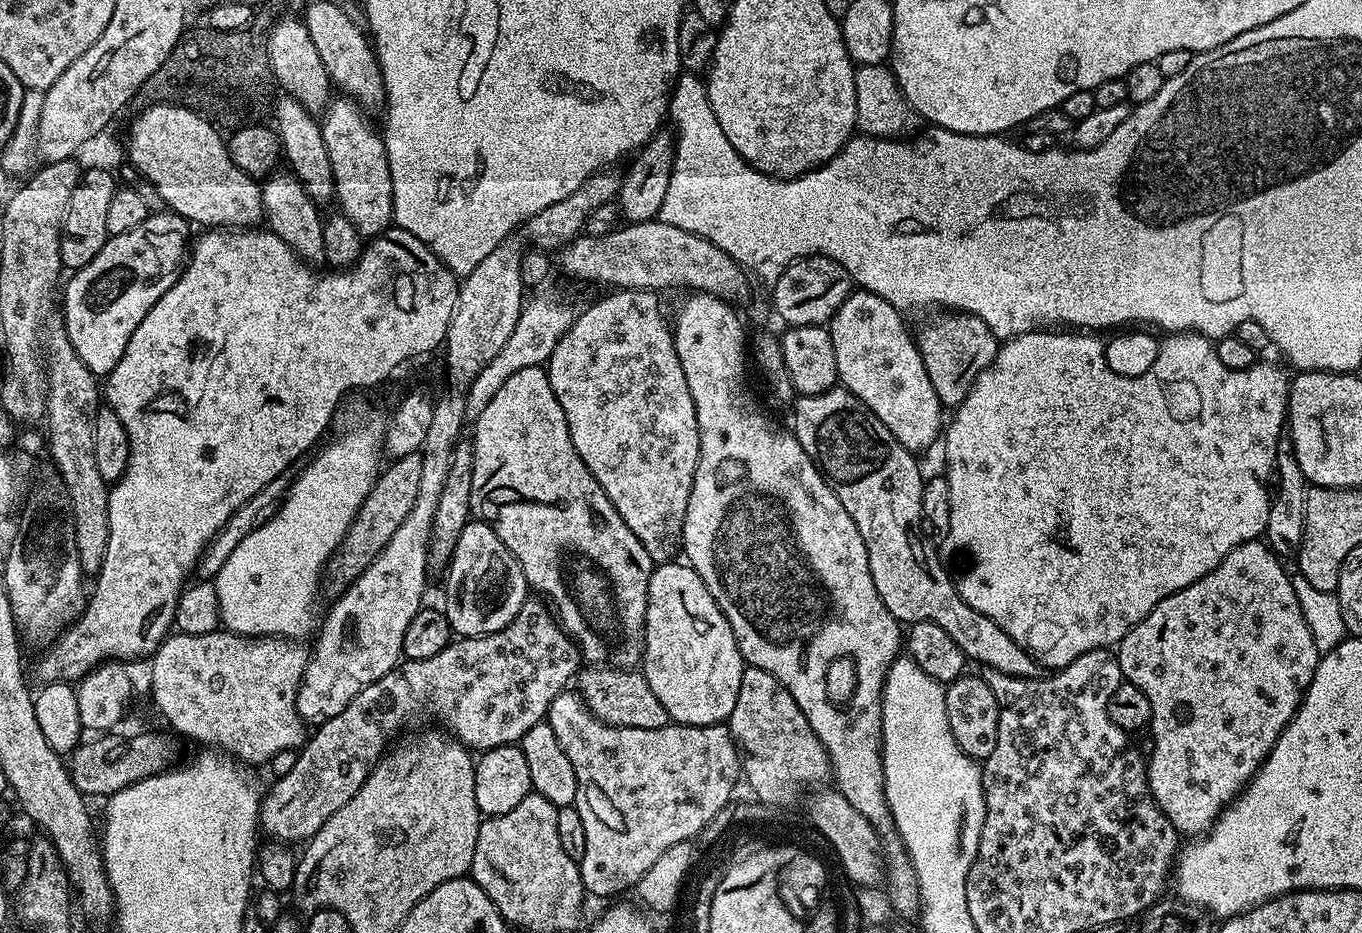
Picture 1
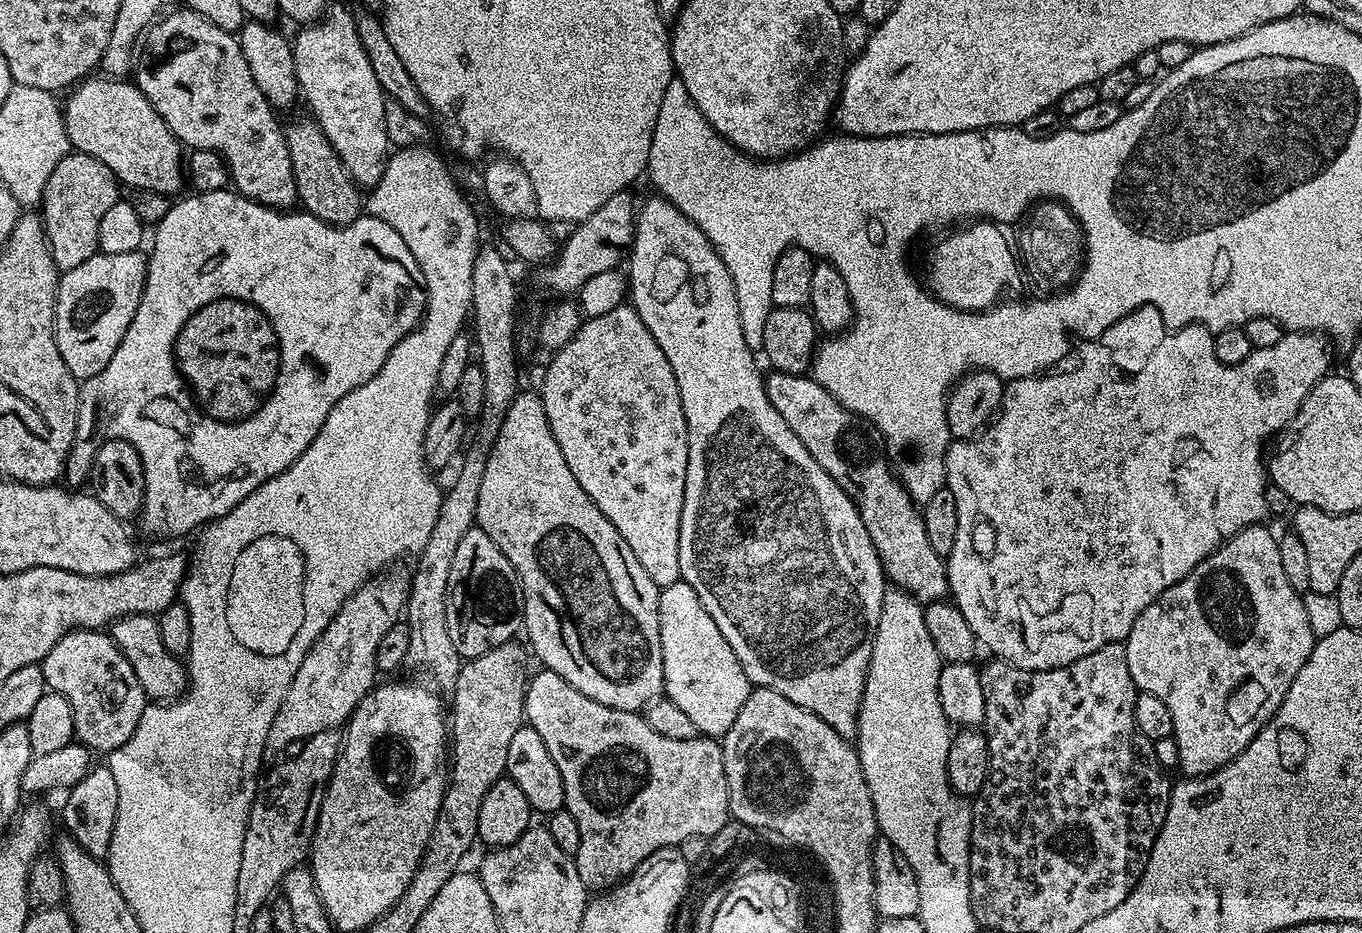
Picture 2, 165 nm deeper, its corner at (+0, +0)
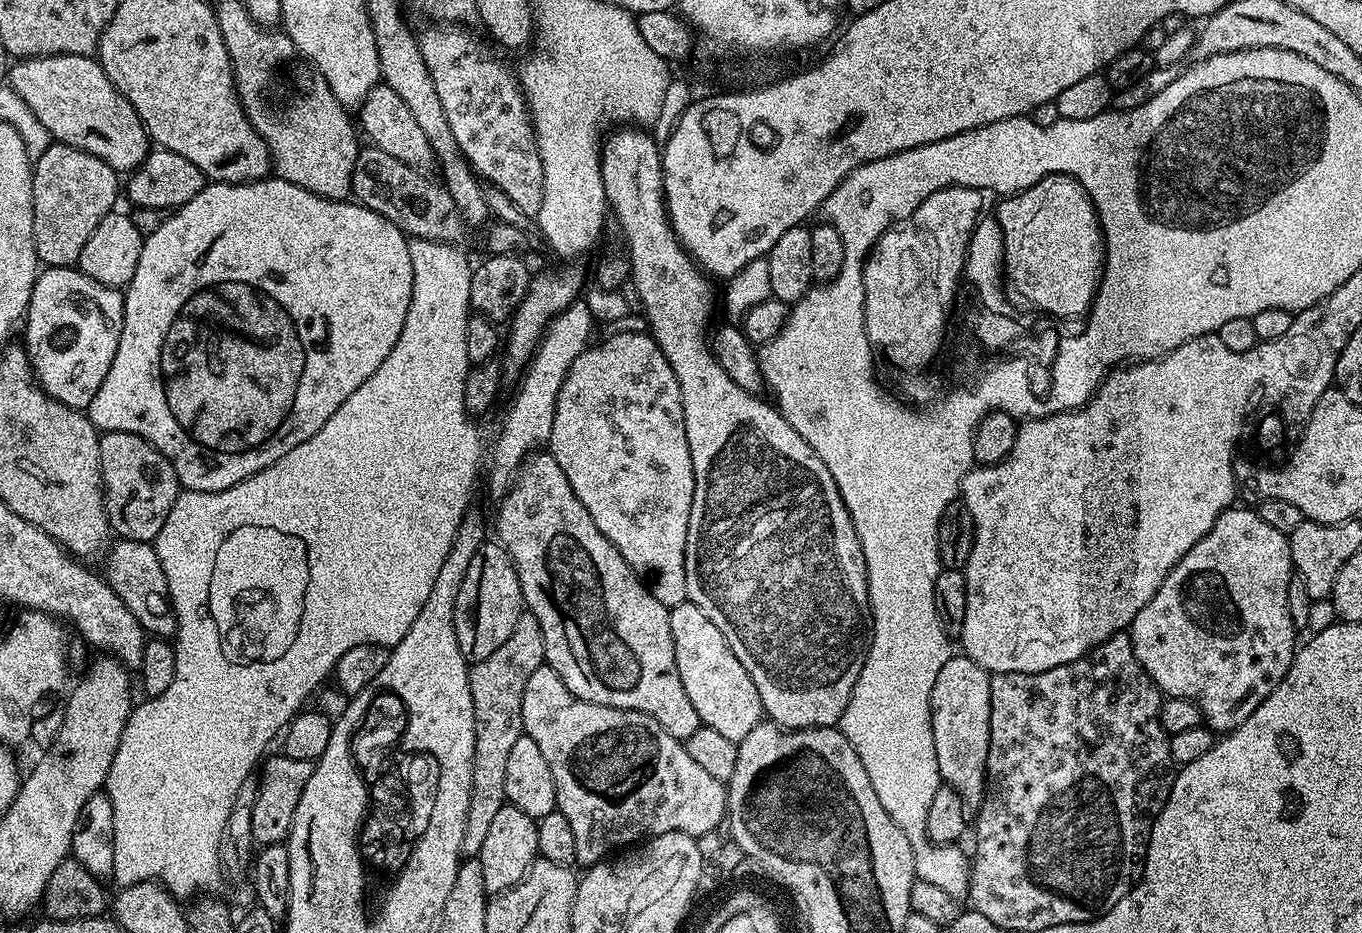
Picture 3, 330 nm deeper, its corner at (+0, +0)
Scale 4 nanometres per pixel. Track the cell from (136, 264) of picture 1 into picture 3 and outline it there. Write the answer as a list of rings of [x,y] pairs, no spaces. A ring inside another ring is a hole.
[[[45,267],[37,275],[26,313],[22,347],[28,353],[28,361],[34,369],[36,383],[50,398],[65,404],[67,408],[86,410],[98,394],[98,386],[110,374],[110,362],[118,354],[118,342],[124,321],[124,292],[118,288],[107,288],[90,278],[79,267]]]

